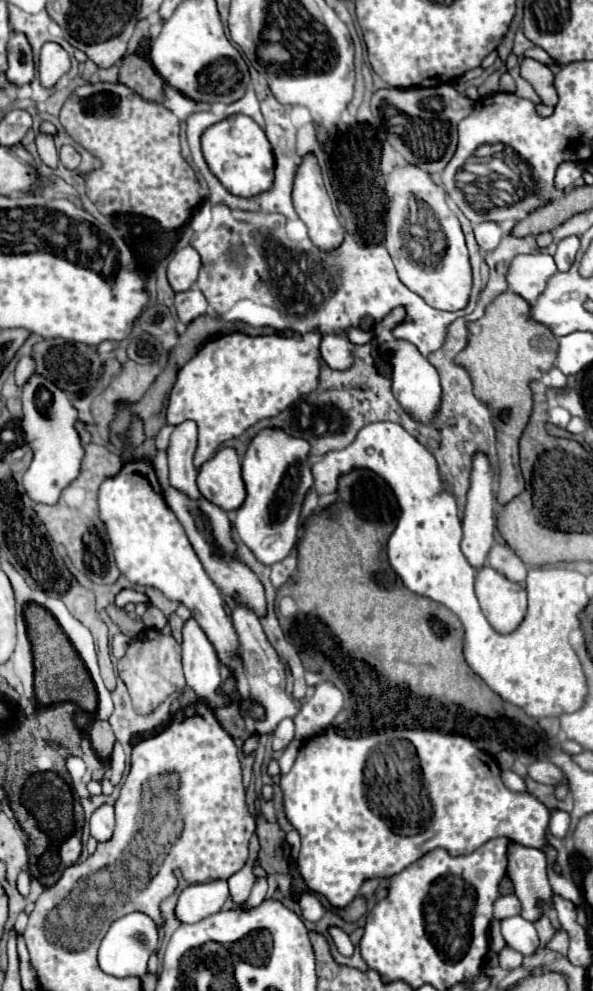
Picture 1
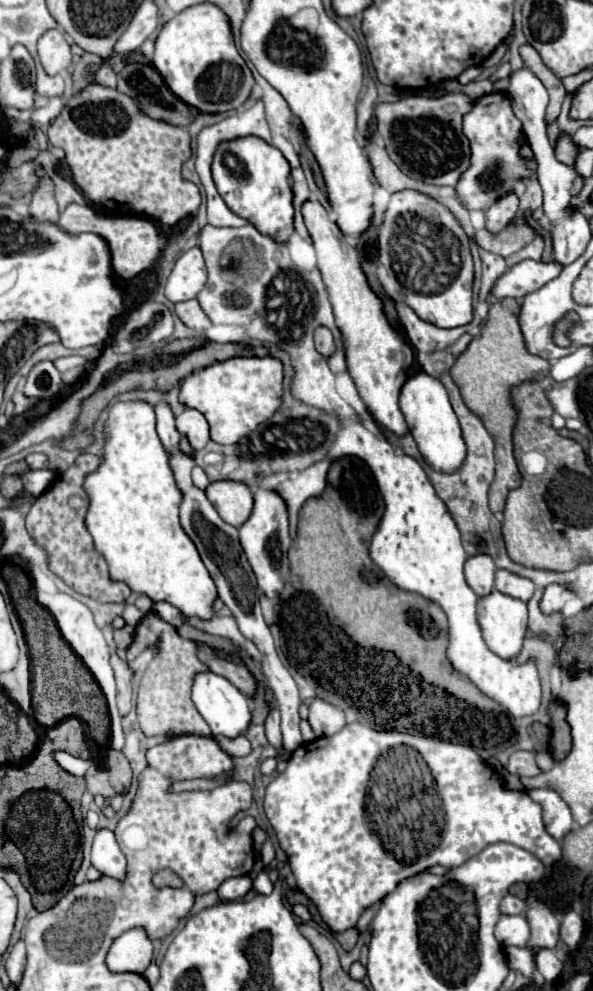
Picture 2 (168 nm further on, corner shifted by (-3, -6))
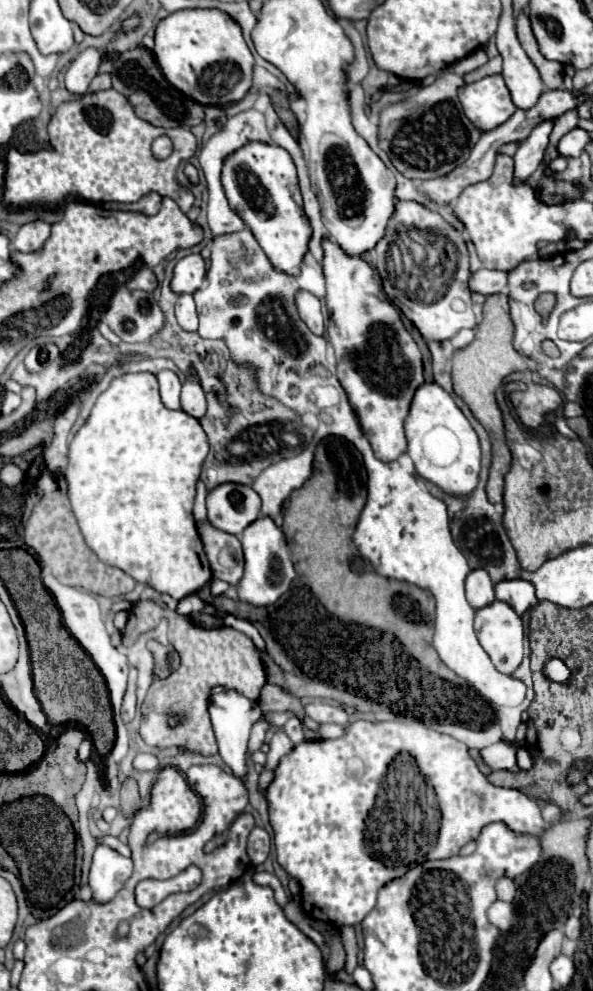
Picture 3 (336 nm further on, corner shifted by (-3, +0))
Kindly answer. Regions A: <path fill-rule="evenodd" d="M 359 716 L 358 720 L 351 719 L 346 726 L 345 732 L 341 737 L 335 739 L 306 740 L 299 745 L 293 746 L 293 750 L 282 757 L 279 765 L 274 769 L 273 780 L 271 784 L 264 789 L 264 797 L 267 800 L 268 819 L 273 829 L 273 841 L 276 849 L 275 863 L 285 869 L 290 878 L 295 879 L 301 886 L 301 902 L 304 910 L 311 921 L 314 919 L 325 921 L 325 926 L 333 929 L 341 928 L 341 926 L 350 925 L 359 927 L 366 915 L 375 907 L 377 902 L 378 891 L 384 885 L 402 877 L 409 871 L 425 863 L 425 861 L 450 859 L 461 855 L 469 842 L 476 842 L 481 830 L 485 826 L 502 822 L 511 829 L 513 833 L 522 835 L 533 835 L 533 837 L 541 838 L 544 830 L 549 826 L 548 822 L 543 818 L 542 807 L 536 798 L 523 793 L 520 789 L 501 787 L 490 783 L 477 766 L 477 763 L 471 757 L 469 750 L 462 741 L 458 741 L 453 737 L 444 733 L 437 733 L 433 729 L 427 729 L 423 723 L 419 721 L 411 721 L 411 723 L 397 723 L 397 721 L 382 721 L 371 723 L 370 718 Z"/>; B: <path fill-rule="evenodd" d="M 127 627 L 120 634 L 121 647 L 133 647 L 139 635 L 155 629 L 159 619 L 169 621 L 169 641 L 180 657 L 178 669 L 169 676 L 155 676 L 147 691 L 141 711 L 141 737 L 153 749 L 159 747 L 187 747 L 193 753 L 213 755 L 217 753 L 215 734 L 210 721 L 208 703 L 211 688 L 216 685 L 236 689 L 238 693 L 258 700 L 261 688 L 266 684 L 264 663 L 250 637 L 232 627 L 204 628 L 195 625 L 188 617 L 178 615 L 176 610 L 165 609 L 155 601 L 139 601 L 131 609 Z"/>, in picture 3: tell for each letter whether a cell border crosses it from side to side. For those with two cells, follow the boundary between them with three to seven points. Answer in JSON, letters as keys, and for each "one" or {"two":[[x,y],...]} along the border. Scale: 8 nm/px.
{"A":"one","B":"one"}

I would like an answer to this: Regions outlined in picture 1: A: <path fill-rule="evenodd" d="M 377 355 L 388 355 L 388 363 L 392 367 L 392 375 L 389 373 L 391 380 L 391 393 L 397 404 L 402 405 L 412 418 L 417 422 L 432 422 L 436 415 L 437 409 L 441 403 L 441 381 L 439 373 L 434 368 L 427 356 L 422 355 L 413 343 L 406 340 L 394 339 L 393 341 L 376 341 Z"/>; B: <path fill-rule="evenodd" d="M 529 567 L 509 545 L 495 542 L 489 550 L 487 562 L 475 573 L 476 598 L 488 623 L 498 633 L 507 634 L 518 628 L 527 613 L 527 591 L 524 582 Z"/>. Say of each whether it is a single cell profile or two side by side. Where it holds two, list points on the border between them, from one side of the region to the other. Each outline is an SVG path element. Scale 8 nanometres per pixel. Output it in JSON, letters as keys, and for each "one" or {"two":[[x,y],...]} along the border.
{"A":"one","B":{"two":[[486,564],[498,569],[511,580],[523,584]]}}

